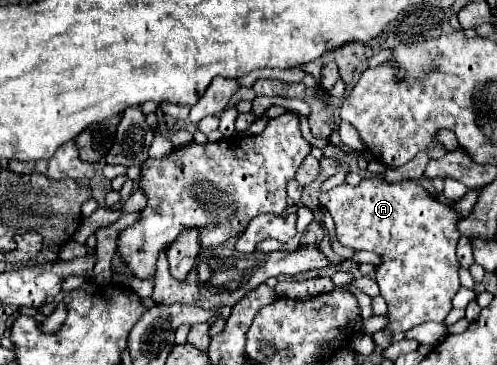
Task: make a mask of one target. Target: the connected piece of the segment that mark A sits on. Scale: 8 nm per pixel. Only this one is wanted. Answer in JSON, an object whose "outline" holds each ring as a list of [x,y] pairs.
{"outline":[[[365,177],[357,187],[341,183],[331,191],[321,191],[319,201],[333,215],[337,239],[343,247],[373,251],[381,257],[381,265],[375,267],[375,273],[377,273],[375,281],[389,305],[387,325],[383,327],[385,331],[405,333],[421,323],[444,321],[447,313],[451,311],[451,299],[459,289],[459,273],[457,273],[459,261],[455,257],[455,249],[461,237],[461,233],[457,231],[457,223],[461,221],[461,215],[451,205],[441,203],[417,181],[387,183],[381,177]]]}

